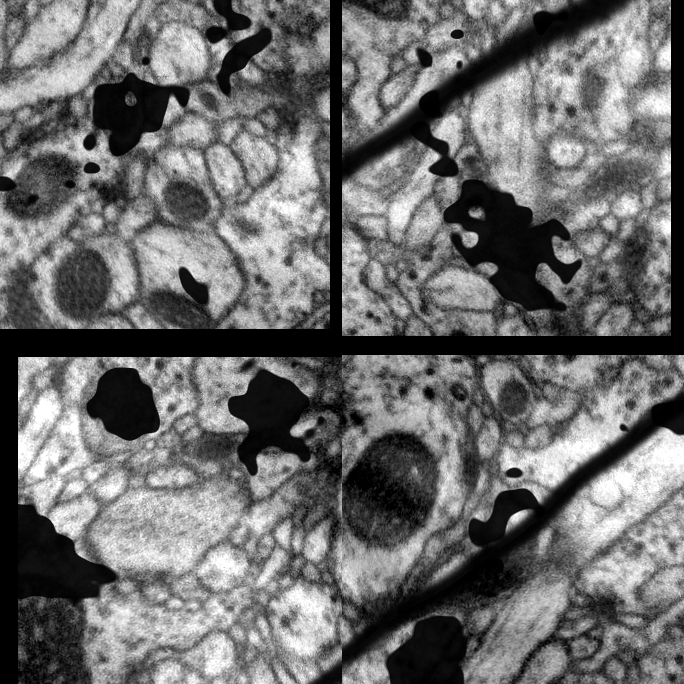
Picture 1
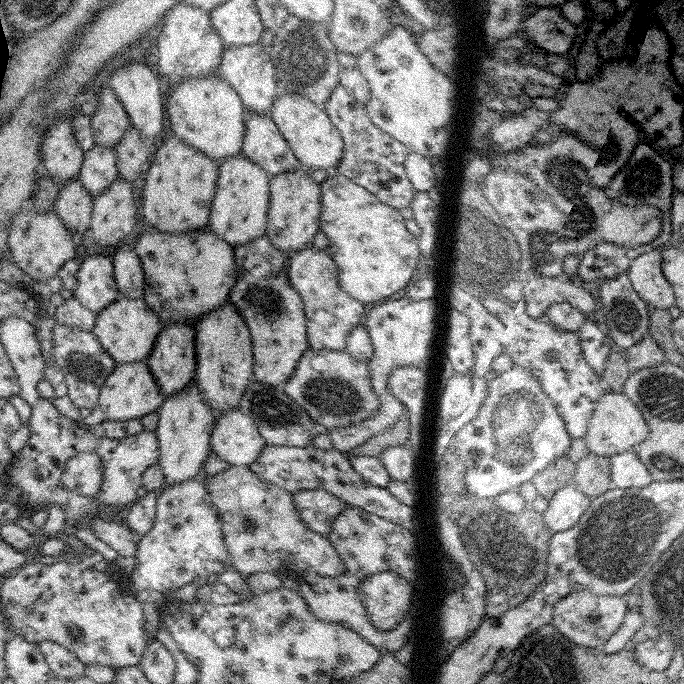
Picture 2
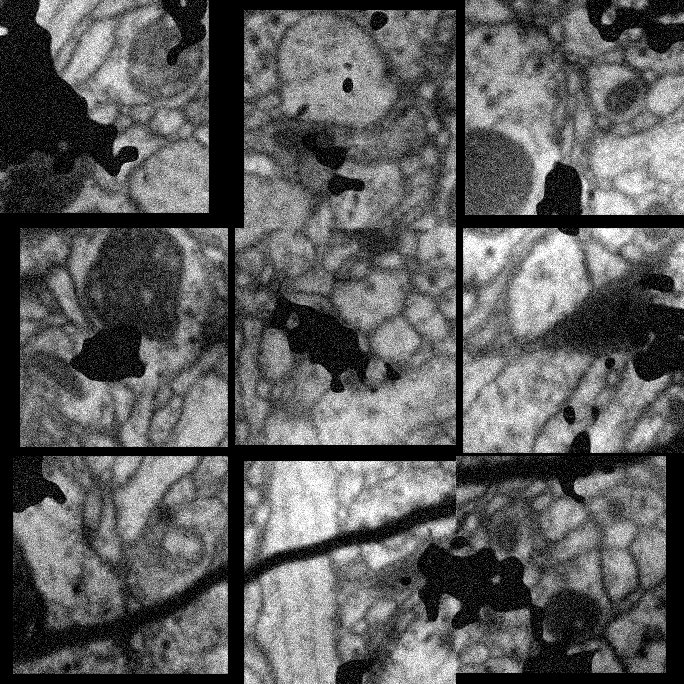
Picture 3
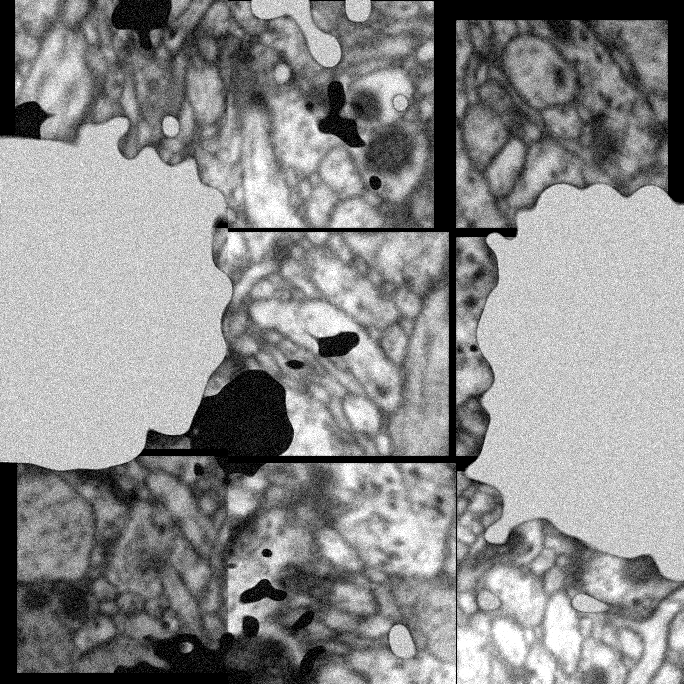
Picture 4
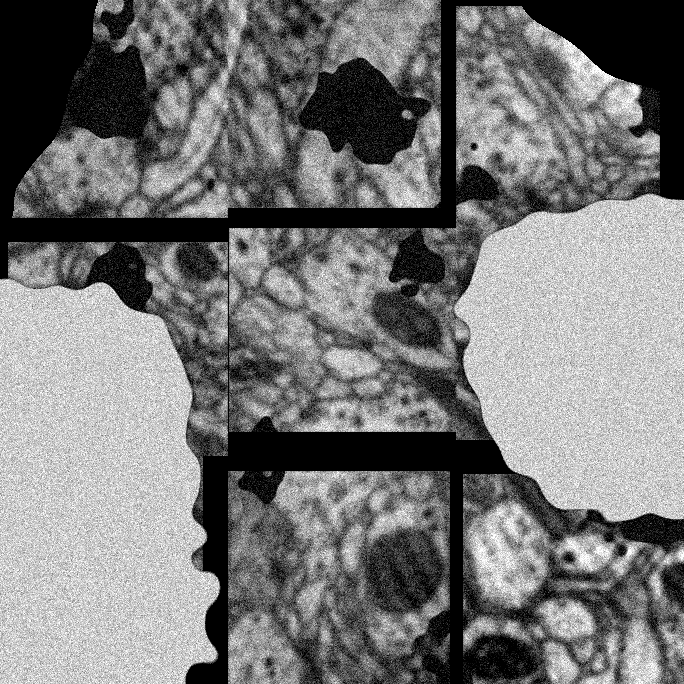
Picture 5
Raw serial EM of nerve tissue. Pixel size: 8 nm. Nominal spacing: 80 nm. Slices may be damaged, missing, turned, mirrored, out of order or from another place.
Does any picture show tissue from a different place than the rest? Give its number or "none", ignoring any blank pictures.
2

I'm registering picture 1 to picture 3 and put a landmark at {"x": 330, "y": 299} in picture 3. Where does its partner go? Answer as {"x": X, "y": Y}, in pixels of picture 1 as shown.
{"x": 269, "y": 608}

